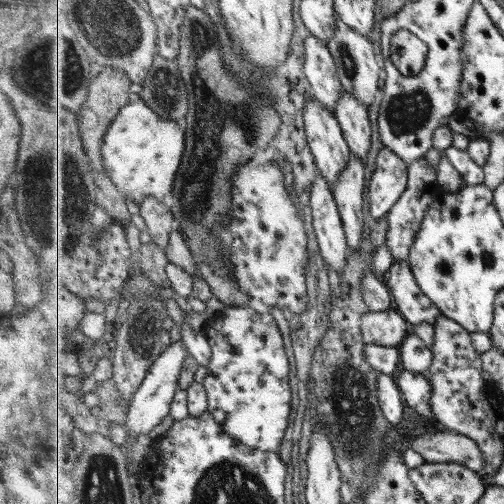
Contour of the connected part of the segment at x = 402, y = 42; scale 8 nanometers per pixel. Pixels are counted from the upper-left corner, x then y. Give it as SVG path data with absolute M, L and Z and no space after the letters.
M400 31L392 40L390 57L403 74L417 75L426 64L428 44L409 31Z

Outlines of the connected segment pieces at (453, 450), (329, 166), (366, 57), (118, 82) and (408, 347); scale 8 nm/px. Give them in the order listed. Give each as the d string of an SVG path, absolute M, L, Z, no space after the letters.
M429 430L410 446L422 454L427 463L462 463L480 473L486 465L483 451L466 435Z
M313 98L305 105L304 123L318 171L333 186L352 158L336 113Z
M337 17L337 30L335 36L330 38L327 43L328 49L333 55L334 61L338 68L338 75L340 76L344 90L354 94L363 104L368 106L368 110L372 112L373 102L377 100L379 92L381 92L381 66L377 62L377 54L373 48L371 39L355 32L351 26L347 26L341 18Z
M113 67L104 68L96 77L93 77L93 82L90 84L88 92L89 100L87 100L86 108L79 111L80 131L86 155L91 158L93 166L97 170L101 170L101 172L103 172L103 168L106 171L102 157L104 136L119 111L129 104L129 86L131 86L131 83L133 82L125 70Z
M416 334L402 342L400 349L401 369L423 373L433 366L433 351L430 346Z

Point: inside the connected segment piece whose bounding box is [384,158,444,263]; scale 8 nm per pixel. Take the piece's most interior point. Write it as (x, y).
(404, 220)

